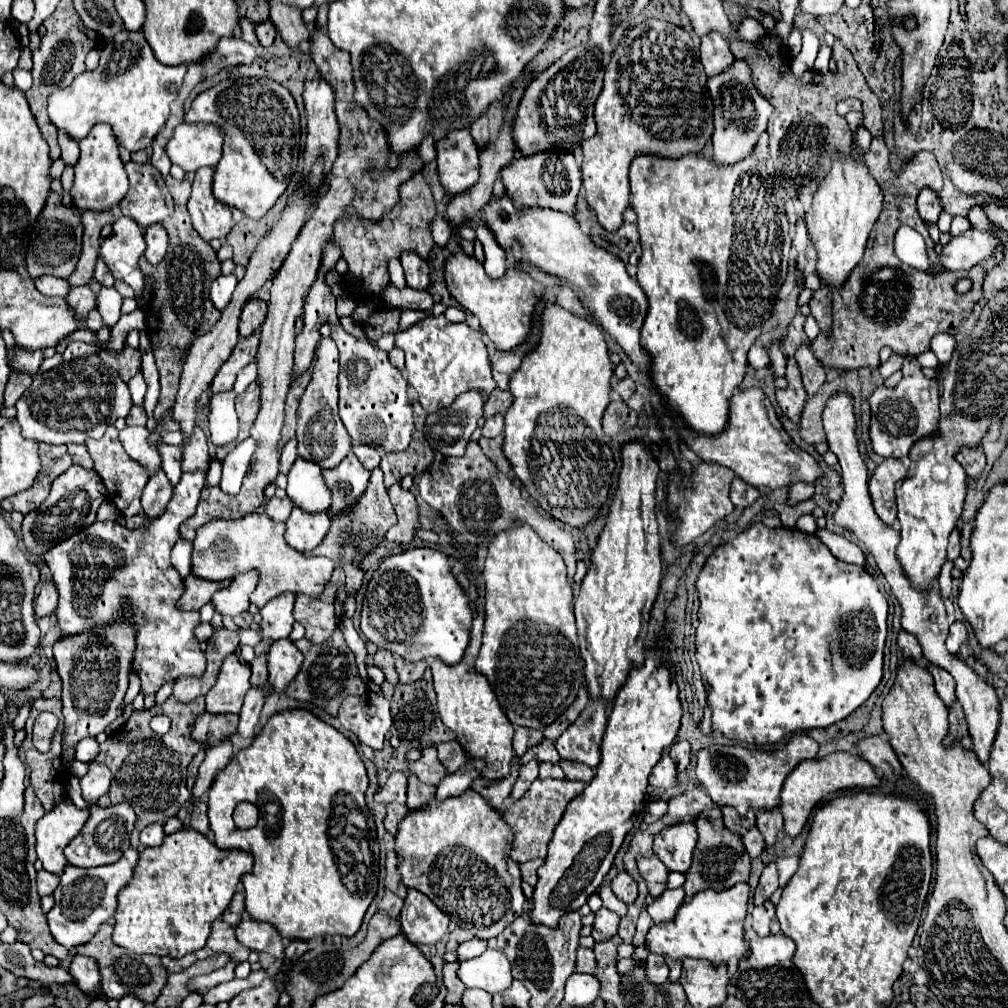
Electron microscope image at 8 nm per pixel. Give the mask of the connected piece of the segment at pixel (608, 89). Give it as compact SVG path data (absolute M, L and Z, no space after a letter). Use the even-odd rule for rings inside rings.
M648 20L646 24L628 30L626 38L620 42L616 52L612 54L612 60L606 68L604 74L604 88L596 100L594 106L594 116L596 116L596 126L598 134L582 144L584 150L584 162L582 162L582 184L586 188L586 200L588 204L596 210L598 222L604 226L608 232L616 232L622 222L624 222L624 210L630 206L630 190L628 190L628 168L634 156L638 154L656 154L664 158L680 158L684 154L696 154L702 152L706 142L710 140L714 132L712 124L712 98L706 88L706 72L696 58L696 50L692 44L690 34L674 24L668 22L658 22L658 20ZM656 36L670 36L678 42L682 42L688 54L686 58L674 58L672 50L668 46L658 48L656 46ZM678 90L682 100L676 102L672 100L672 92Z

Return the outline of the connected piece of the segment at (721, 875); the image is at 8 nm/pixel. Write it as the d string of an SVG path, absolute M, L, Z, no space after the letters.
M708 808L706 812L700 812L694 822L698 828L698 846L694 850L694 862L692 862L690 870L686 872L686 884L684 884L686 898L684 898L684 902L688 902L688 898L692 898L694 894L708 890L708 888L726 890L738 882L748 882L750 856L746 856L746 850L742 846L740 836L726 830L726 826L722 822L720 808Z

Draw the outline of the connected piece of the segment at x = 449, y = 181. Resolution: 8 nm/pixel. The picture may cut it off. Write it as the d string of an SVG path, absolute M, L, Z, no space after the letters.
M454 130L450 132L450 136L442 142L436 144L436 162L438 162L438 178L440 178L440 184L442 188L446 190L446 194L452 198L456 194L462 194L466 192L468 188L472 188L476 182L478 182L478 170L480 170L480 164L478 164L478 148L470 136L468 130Z

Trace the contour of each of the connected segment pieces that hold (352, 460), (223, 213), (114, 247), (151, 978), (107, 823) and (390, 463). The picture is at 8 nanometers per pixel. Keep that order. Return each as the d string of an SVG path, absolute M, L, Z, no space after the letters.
M350 452L340 466L324 470L324 482L332 490L332 506L326 512L330 518L342 516L344 510L352 508L368 486L370 472L360 464L360 460Z
M214 168L196 170L196 178L192 182L192 194L188 200L188 212L194 224L194 230L206 240L224 240L232 230L232 214L226 204L214 198L212 194L212 178Z
M122 216L114 222L112 234L104 238L100 250L114 278L124 280L134 288L138 304L144 298L144 274L138 268L138 258L144 254L144 250L146 244L144 236L140 234L140 226L128 216Z
M102 924L102 928L96 932L96 936L88 944L78 946L76 952L84 954L84 956L92 956L98 962L100 974L102 974L102 990L108 998L120 1000L126 994L134 994L142 1002L152 1004L158 998L160 990L166 986L168 972L162 966L160 958L158 956L140 956L140 954L134 954L130 950L116 946L112 942L112 924Z
M116 804L108 808L90 806L90 820L84 824L82 832L64 848L66 862L78 868L96 868L118 862L124 850L130 846L130 832L134 828L134 822L136 814L130 808L130 804Z
M418 400L412 406L414 406L414 424L416 424L412 444L404 452L384 454L384 458L380 462L380 470L384 472L386 488L390 488L394 484L400 484L404 476L422 474L434 460L434 452L430 450L430 446L426 444L424 434L422 434L422 428L424 428L424 422L426 422L428 414L420 408Z

